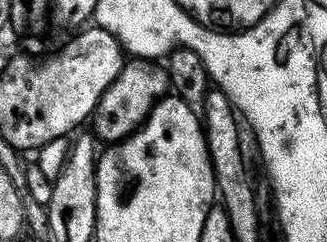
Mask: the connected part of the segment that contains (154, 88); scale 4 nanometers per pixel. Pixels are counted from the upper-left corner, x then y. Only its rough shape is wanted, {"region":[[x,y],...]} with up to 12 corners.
{"region":[[127,61],[93,133],[126,141],[171,93],[165,65]]}

